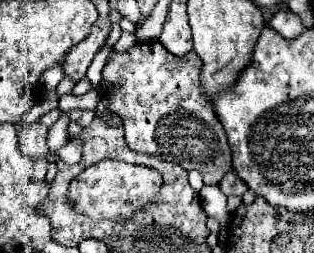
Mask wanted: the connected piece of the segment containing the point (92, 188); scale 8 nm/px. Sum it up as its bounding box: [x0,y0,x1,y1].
[69,162,161,220]

